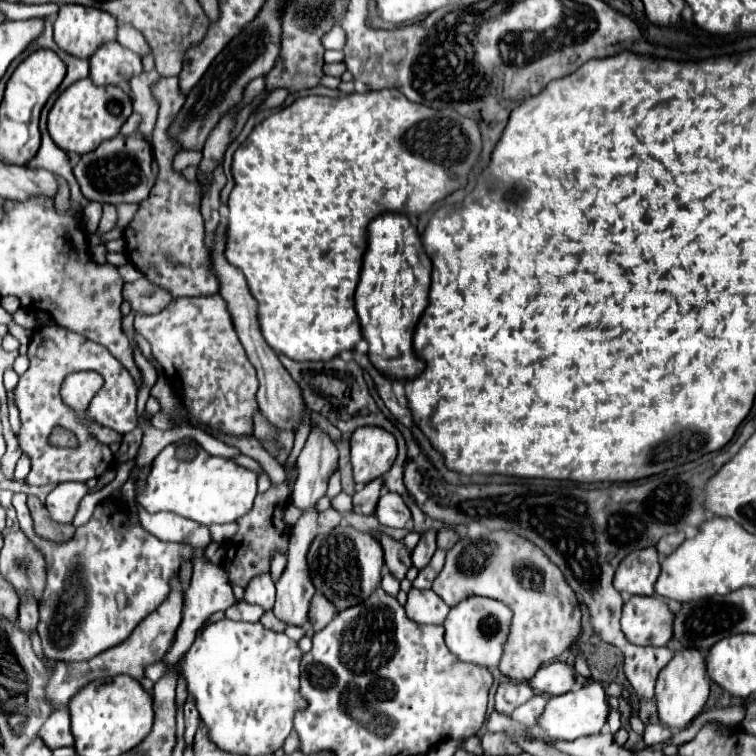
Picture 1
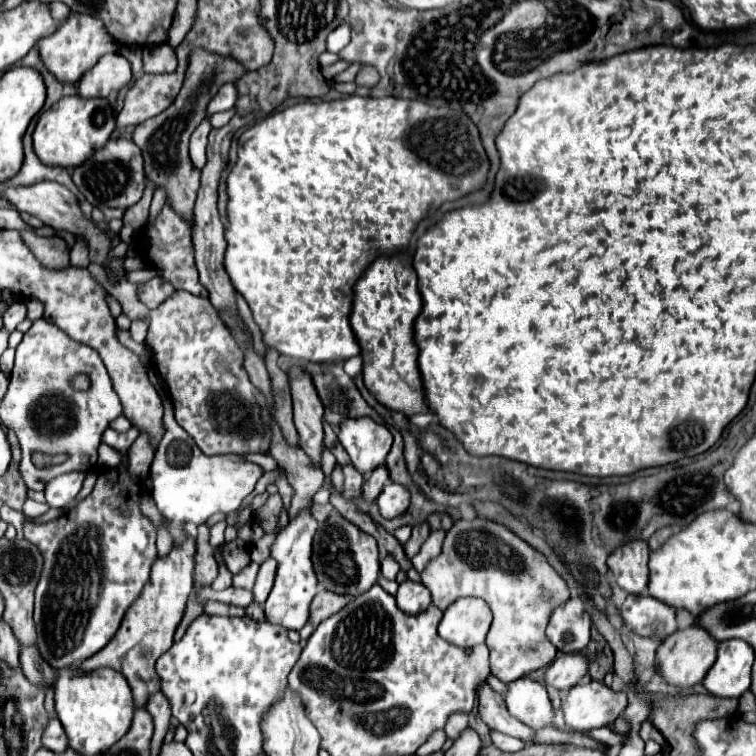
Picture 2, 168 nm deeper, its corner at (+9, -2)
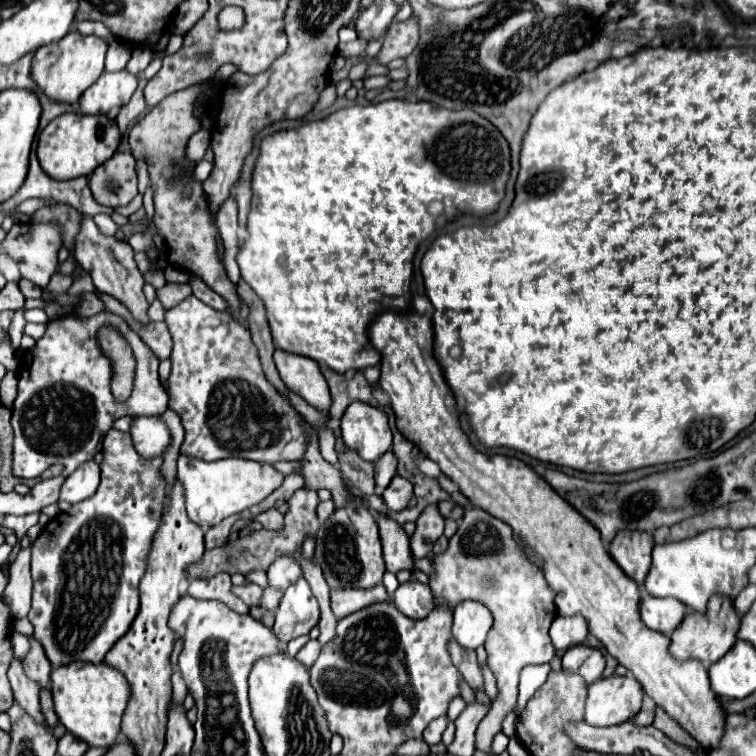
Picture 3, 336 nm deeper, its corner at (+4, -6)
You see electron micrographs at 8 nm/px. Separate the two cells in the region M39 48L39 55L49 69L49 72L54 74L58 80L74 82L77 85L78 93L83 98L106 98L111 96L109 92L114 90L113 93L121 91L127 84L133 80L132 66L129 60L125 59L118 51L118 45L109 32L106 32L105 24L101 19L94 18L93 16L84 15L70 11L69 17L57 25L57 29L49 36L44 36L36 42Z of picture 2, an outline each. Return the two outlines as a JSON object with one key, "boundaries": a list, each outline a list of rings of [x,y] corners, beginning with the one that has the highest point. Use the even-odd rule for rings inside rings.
{"boundaries":[[[[70,11],[69,17],[57,25],[57,29],[49,36],[44,36],[36,42],[39,55],[58,80],[77,83],[80,76],[88,72],[97,64],[99,58],[110,52],[116,52],[116,41],[109,32],[106,32],[105,24],[101,19]]],[[[116,51],[101,56],[90,71],[80,76],[76,85],[83,98],[109,99],[111,90],[113,93],[121,91],[132,80],[131,63]]]]}

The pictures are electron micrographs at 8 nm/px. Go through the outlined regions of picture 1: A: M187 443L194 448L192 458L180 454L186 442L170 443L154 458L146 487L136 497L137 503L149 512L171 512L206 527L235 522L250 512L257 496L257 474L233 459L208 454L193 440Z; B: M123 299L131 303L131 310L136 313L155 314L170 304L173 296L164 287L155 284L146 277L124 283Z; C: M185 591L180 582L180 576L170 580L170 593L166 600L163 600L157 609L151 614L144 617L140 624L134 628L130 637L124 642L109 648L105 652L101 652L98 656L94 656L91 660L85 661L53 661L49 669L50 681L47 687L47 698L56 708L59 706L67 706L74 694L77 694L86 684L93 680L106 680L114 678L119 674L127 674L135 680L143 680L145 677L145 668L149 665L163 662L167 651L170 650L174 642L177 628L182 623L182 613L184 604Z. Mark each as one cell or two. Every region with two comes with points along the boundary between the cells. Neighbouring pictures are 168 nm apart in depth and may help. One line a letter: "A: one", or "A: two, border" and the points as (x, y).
A: one
B: one
C: one

